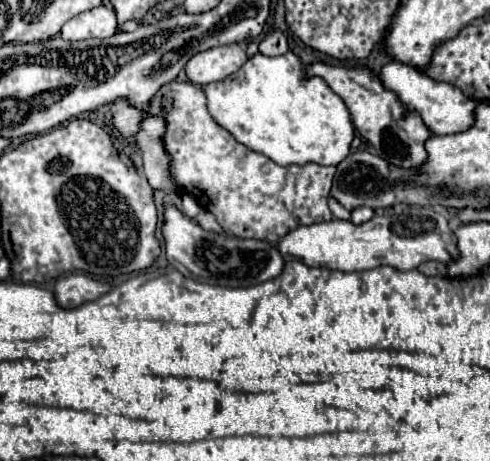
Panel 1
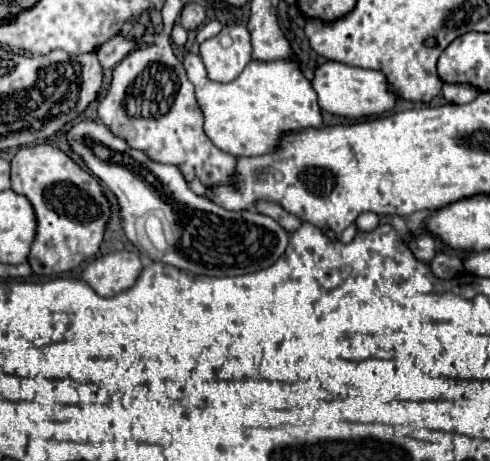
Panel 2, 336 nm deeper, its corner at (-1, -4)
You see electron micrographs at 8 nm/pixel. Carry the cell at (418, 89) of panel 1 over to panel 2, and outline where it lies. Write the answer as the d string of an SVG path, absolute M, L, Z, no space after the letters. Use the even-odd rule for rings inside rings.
M325 62L317 66L311 86L317 92L321 110L329 114L345 116L345 118L361 118L361 116L371 116L371 114L381 114L385 110L393 110L395 100L397 100L397 96L391 96L391 92L387 92L387 80L383 80L381 72L355 68L355 66L347 66L341 62Z

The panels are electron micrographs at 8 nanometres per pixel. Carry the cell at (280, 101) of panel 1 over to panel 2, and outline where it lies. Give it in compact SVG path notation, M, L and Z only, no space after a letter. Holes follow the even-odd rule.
M187 54L183 66L195 86L195 98L205 116L203 130L209 140L227 154L261 156L275 148L275 140L279 140L283 132L323 126L315 90L311 82L303 78L297 62L251 60L245 70L227 84L209 80L203 60L197 54Z

